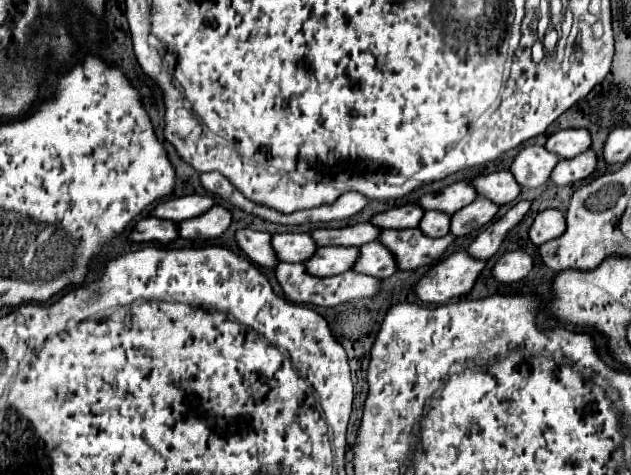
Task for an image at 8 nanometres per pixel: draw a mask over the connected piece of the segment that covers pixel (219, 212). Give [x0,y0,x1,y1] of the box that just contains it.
[178,205,230,239]

